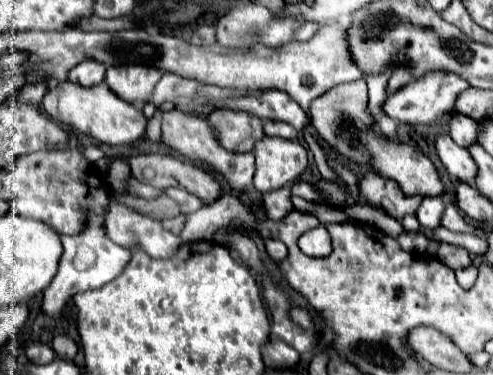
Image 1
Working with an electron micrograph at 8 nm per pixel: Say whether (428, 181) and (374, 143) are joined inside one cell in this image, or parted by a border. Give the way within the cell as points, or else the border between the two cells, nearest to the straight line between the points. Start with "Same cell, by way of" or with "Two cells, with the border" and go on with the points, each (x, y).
Same cell, by way of (400, 163)

